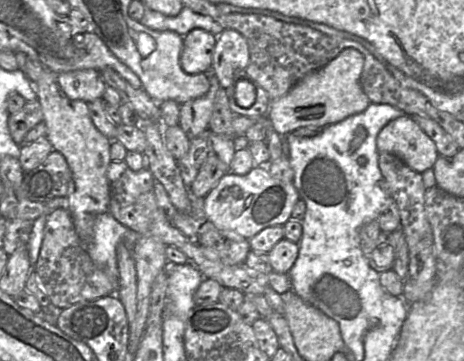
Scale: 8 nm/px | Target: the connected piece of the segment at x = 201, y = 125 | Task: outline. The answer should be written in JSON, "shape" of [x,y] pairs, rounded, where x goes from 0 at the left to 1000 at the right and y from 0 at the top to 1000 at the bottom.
{"shape":[[[457,191],[438,202],[446,208],[453,224],[453,244],[446,258],[435,269],[390,288],[386,299],[384,346],[388,346],[407,388],[450,357],[463,266],[474,244],[472,222]]]}

